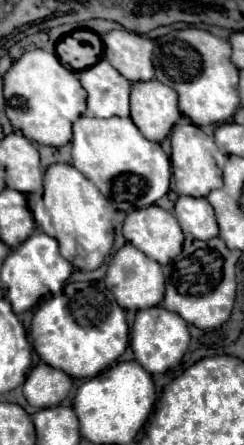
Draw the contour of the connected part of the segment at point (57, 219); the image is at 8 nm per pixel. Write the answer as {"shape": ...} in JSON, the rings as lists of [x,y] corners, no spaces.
{"shape":[[[56,163],[56,165],[50,165],[44,173],[44,195],[42,196],[43,200],[30,200],[28,195],[28,204],[37,227],[58,241],[62,257],[68,259],[76,269],[80,269],[80,271],[98,269],[104,263],[106,255],[110,255],[112,245],[114,245],[112,211],[106,207],[108,203],[106,203],[104,195],[76,167],[66,165],[66,163]]]}

